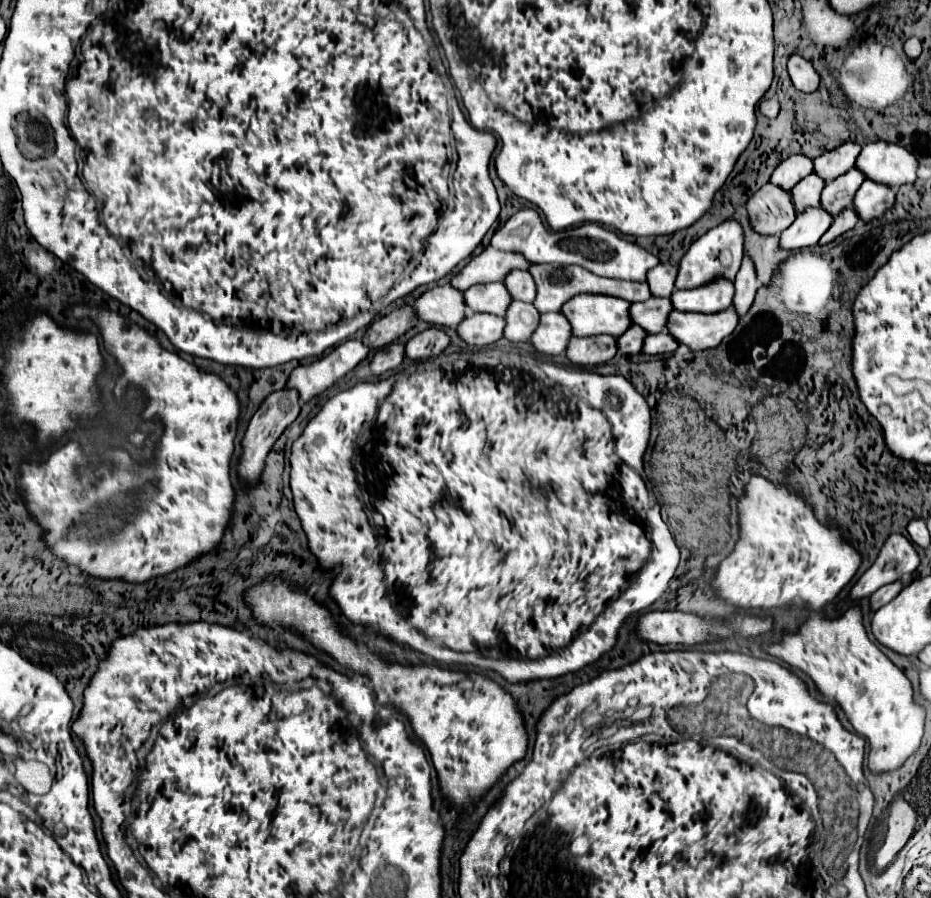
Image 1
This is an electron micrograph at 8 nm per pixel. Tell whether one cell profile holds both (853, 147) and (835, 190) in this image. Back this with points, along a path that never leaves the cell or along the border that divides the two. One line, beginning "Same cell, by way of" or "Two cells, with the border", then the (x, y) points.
Two cells, with the border (826, 181), (834, 180), (835, 178), (837, 178), (837, 176), (845, 174), (847, 170), (850, 170), (851, 168), (853, 168), (853, 166), (855, 166)

